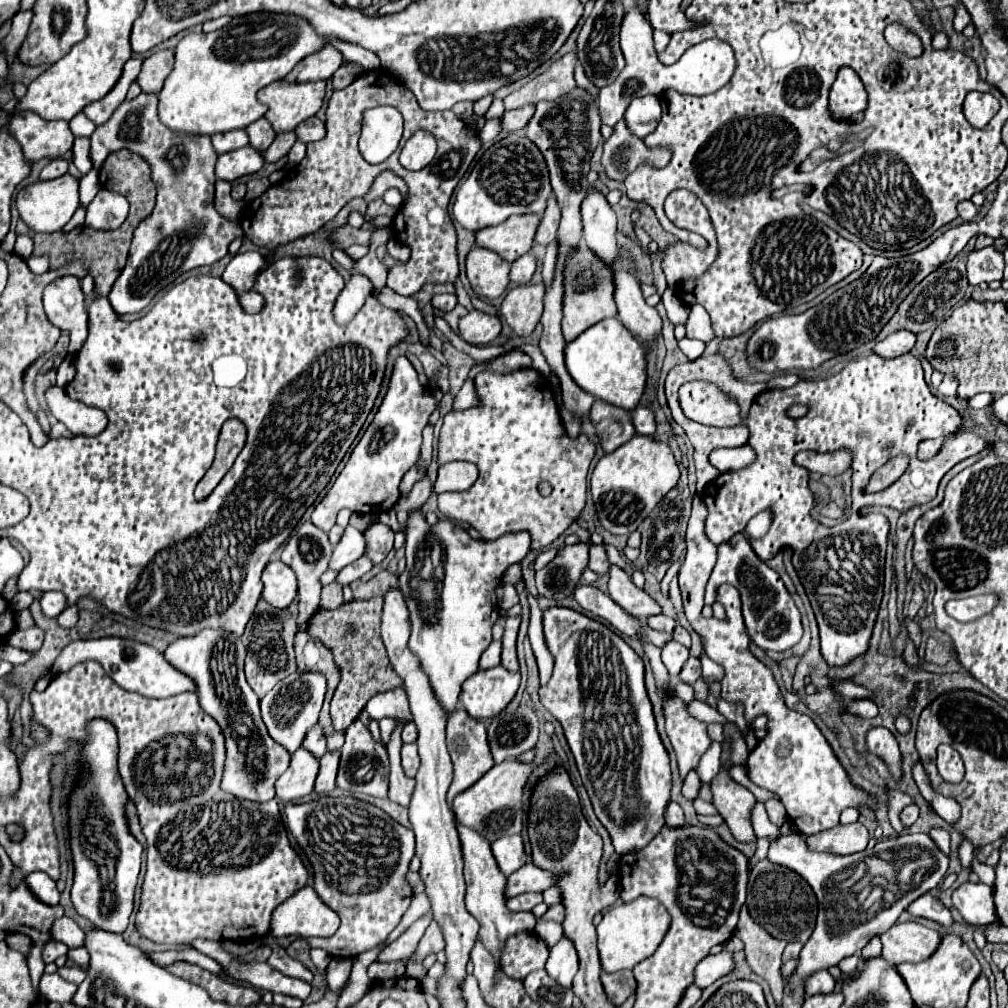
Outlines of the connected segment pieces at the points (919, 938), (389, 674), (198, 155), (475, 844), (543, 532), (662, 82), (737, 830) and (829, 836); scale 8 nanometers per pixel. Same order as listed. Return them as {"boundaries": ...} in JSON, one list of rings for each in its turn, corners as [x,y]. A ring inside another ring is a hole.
{"boundaries":[[[[895,923],[881,935],[883,957],[893,963],[917,963],[939,949],[941,935],[919,923]]],[[[373,597],[369,601],[351,601],[343,603],[341,607],[327,611],[319,609],[315,615],[309,619],[309,629],[307,633],[321,641],[327,649],[331,649],[335,665],[341,671],[341,681],[335,689],[333,701],[331,701],[331,721],[337,731],[345,731],[363,711],[365,703],[383,691],[391,691],[401,685],[401,679],[393,671],[385,645],[379,635],[379,625],[381,625],[381,607],[383,607],[383,597]],[[347,625],[353,625],[353,633],[347,631]]],[[[141,93],[131,101],[123,101],[107,123],[97,125],[89,139],[89,153],[95,169],[105,163],[111,151],[129,149],[149,163],[151,179],[157,187],[157,205],[153,213],[147,215],[133,231],[127,265],[109,293],[109,301],[119,315],[139,313],[163,287],[173,283],[181,273],[195,267],[213,265],[229,253],[229,243],[243,235],[239,223],[221,217],[213,207],[213,169],[217,153],[213,151],[211,139],[207,135],[167,131],[167,127],[157,117],[157,95]]],[[[457,825],[459,829],[459,837],[461,837],[461,845],[463,845],[463,861],[465,861],[465,883],[467,883],[467,895],[465,895],[465,905],[467,911],[479,921],[479,925],[483,925],[483,939],[479,939],[493,955],[495,963],[499,963],[499,953],[503,951],[503,943],[517,933],[525,933],[525,931],[533,931],[535,929],[535,915],[531,911],[509,911],[507,909],[507,897],[505,897],[505,883],[507,877],[499,871],[493,853],[491,853],[491,845],[487,843],[487,839],[483,839],[481,835],[477,835],[477,831],[471,831],[467,827]]],[[[533,369],[513,371],[505,375],[479,373],[475,377],[475,393],[479,399],[477,407],[445,415],[439,435],[439,463],[459,459],[471,461],[477,465],[479,477],[467,491],[441,493],[437,497],[439,511],[449,519],[469,523],[485,539],[497,539],[499,535],[509,531],[529,531],[531,549],[543,549],[553,543],[569,527],[569,523],[579,517],[585,505],[587,471],[595,455],[595,445],[583,433],[577,441],[569,439],[569,435],[561,429],[551,383],[547,379],[541,379]],[[543,481],[553,487],[549,497],[543,497],[539,493],[539,483]]],[[[631,7],[625,11],[625,17],[621,21],[619,43],[621,43],[621,51],[623,51],[627,65],[611,85],[599,91],[599,113],[601,113],[603,123],[611,127],[615,127],[615,123],[623,119],[625,109],[635,97],[649,95],[649,93],[663,95],[665,91],[671,91],[671,89],[679,93],[687,93],[687,95],[707,95],[723,87],[731,79],[733,69],[735,69],[733,49],[725,41],[719,41],[719,39],[703,41],[703,43],[689,47],[685,51],[685,57],[681,57],[675,65],[659,63],[655,47],[653,47],[653,29],[639,7]]],[[[721,765],[719,773],[713,777],[709,783],[711,795],[713,795],[713,805],[729,825],[731,833],[739,841],[753,841],[755,833],[749,823],[749,813],[755,805],[755,797],[749,789],[739,785],[731,775],[731,765]]],[[[849,823],[849,825],[837,825],[823,833],[809,835],[807,847],[811,851],[827,851],[835,855],[851,855],[857,851],[863,851],[867,847],[869,833],[863,823]]]]}

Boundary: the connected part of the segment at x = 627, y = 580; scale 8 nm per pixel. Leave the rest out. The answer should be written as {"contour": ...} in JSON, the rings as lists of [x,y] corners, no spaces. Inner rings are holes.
{"contour":[[[611,565],[609,569],[609,595],[633,617],[651,617],[661,613],[659,603],[643,589],[635,587],[631,577],[619,565]]]}

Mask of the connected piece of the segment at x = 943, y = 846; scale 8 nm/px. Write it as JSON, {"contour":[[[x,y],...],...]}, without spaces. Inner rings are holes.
{"contour":[[[933,829],[933,831],[929,833],[929,837],[937,843],[937,847],[939,847],[945,855],[949,855],[949,833],[947,833],[945,829]]]}

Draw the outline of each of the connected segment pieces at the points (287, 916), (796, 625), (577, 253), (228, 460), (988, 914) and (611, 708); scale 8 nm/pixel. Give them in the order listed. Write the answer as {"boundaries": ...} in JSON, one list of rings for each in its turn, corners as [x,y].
{"boundaries":[[[[311,885],[295,891],[271,915],[273,937],[329,937],[337,927],[339,915],[317,897]]],[[[743,533],[731,537],[731,541],[719,545],[719,559],[717,559],[717,565],[707,583],[705,603],[715,601],[715,589],[721,583],[731,583],[741,593],[743,617],[745,617],[747,633],[753,643],[757,643],[765,651],[785,651],[799,643],[799,639],[803,635],[803,625],[801,625],[801,613],[795,607],[793,597],[789,595],[779,573],[775,569],[771,569],[765,561],[755,557],[753,547],[749,545],[749,541]]],[[[575,247],[575,251],[569,251],[567,263],[563,265],[563,335],[567,341],[581,335],[591,325],[607,319],[617,317],[617,305],[613,299],[615,283],[613,283],[613,271],[603,263],[593,251],[587,251],[587,247]]],[[[227,419],[223,423],[221,435],[217,441],[215,461],[209,467],[209,471],[205,473],[205,477],[197,483],[197,489],[195,489],[197,499],[205,499],[217,487],[217,483],[223,479],[223,475],[231,469],[235,457],[239,455],[239,451],[245,445],[245,437],[247,437],[247,429],[239,419]]],[[[965,881],[953,891],[953,909],[961,913],[961,917],[971,925],[993,923],[995,917],[995,901],[993,901],[993,887],[985,883],[971,883]]],[[[547,607],[543,611],[543,633],[545,633],[545,643],[547,643],[547,649],[551,651],[553,659],[555,659],[555,669],[553,669],[553,675],[549,679],[549,683],[545,687],[539,689],[539,697],[541,697],[541,703],[543,707],[561,723],[563,731],[565,731],[565,737],[567,737],[567,743],[573,751],[573,757],[577,761],[577,769],[581,773],[581,779],[583,779],[583,785],[589,793],[589,799],[593,803],[593,809],[595,809],[595,815],[599,817],[599,821],[607,827],[611,839],[613,839],[613,845],[615,845],[615,851],[617,853],[627,853],[627,851],[639,851],[641,847],[645,847],[649,843],[649,839],[653,839],[653,835],[659,833],[659,829],[663,827],[665,823],[665,807],[669,803],[669,791],[671,791],[671,767],[669,767],[669,753],[657,733],[657,723],[655,723],[655,717],[653,717],[653,705],[647,697],[647,689],[645,689],[645,667],[643,667],[643,659],[617,635],[613,633],[609,627],[605,627],[603,623],[591,619],[591,617],[585,617],[583,613],[577,613],[573,609],[567,609],[567,607]]]]}

